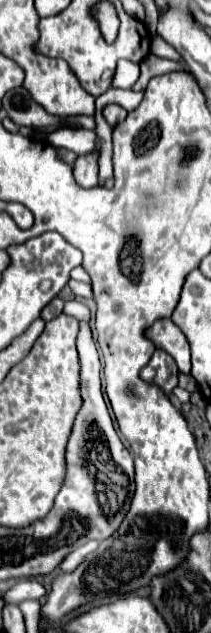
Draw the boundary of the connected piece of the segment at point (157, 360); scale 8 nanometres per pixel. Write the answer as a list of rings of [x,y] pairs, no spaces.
[[[157,349],[147,367],[141,371],[141,377],[145,381],[159,385],[165,393],[171,393],[177,387],[177,375],[179,369],[175,365],[175,359],[163,349]]]

